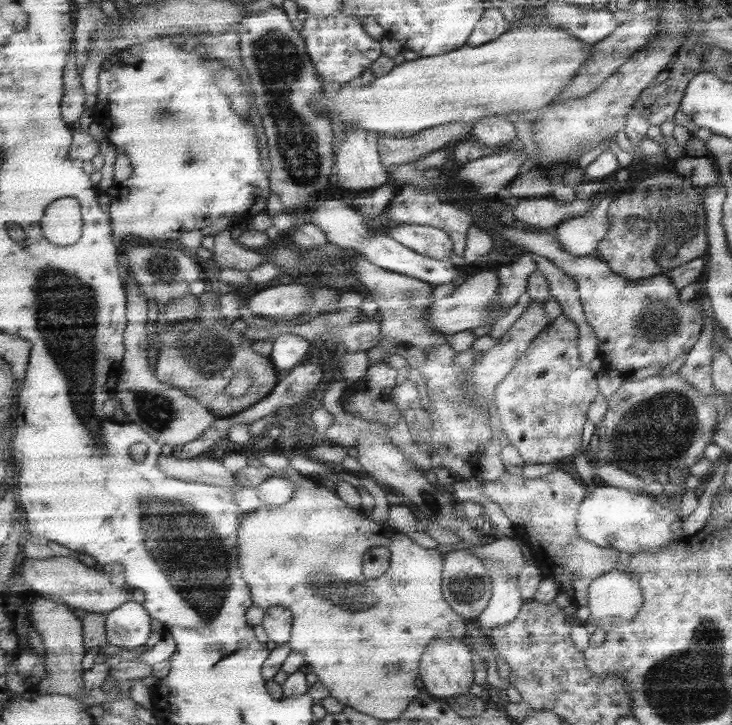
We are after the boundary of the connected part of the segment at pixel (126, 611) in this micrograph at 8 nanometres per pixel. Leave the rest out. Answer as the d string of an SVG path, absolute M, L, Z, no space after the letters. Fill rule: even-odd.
M127 602L107 616L107 642L119 646L127 656L141 652L151 640L153 618L145 610L145 604Z

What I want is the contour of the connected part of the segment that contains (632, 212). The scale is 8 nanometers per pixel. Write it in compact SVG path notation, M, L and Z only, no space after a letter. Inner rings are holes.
M669 172L645 178L631 194L625 194L611 204L611 228L595 256L611 264L617 274L629 280L665 276L673 268L701 258L707 248L707 232L705 212L699 208L699 200L701 190L693 188L691 180L681 180Z

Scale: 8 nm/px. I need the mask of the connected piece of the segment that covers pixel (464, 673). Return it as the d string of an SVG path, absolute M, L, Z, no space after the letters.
M435 640L427 648L427 654L421 660L421 680L425 684L423 690L427 690L437 700L449 700L469 692L471 684L475 682L475 652L469 640L461 640L461 642Z

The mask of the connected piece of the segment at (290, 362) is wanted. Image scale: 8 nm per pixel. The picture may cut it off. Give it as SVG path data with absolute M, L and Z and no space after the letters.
M283 334L275 340L275 350L269 356L275 364L275 370L295 370L303 366L303 360L311 348L311 342L295 336L295 334Z

